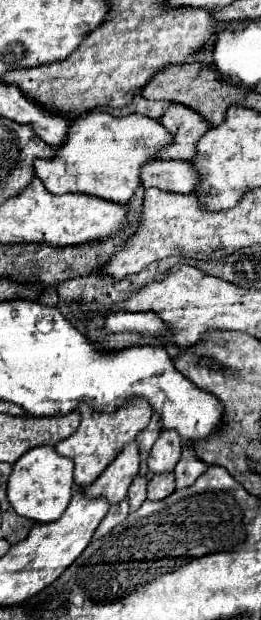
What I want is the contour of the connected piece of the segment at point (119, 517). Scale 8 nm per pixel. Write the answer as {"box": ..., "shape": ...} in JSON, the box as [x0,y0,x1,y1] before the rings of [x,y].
{"box":[93,500,127,542],"shape":[[[123,500],[121,504],[117,504],[117,506],[111,506],[109,508],[109,512],[107,512],[107,516],[101,520],[101,524],[97,526],[97,530],[95,530],[95,534],[93,534],[93,542],[95,540],[99,540],[99,538],[103,538],[105,534],[109,534],[115,526],[119,526],[125,518],[127,518],[127,500]]]}

